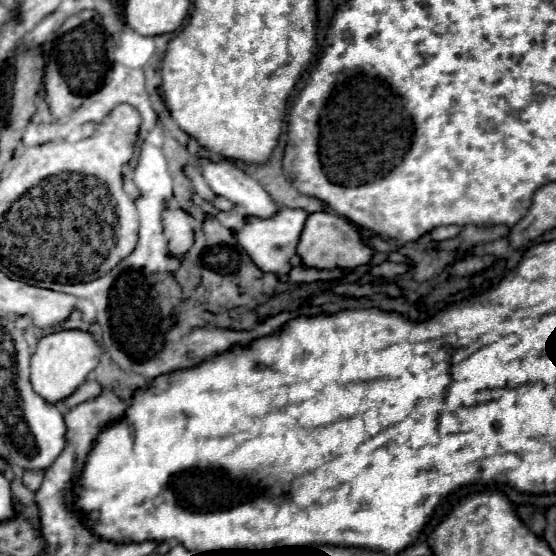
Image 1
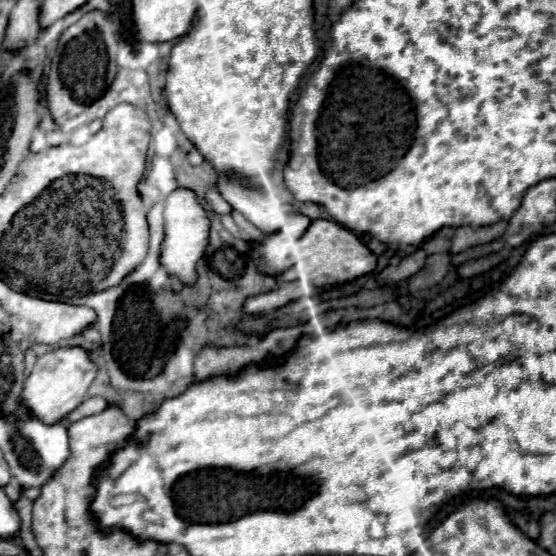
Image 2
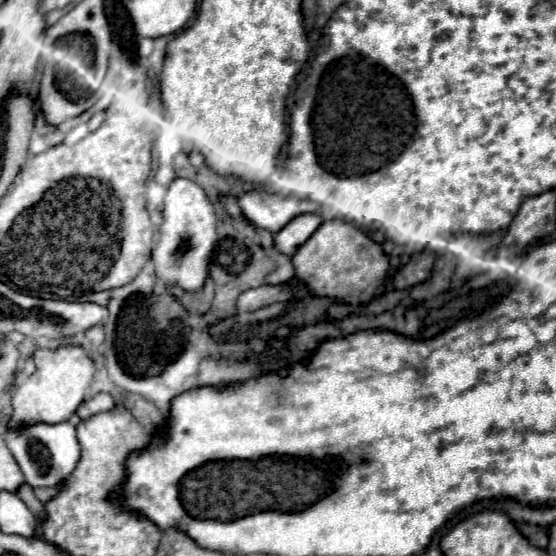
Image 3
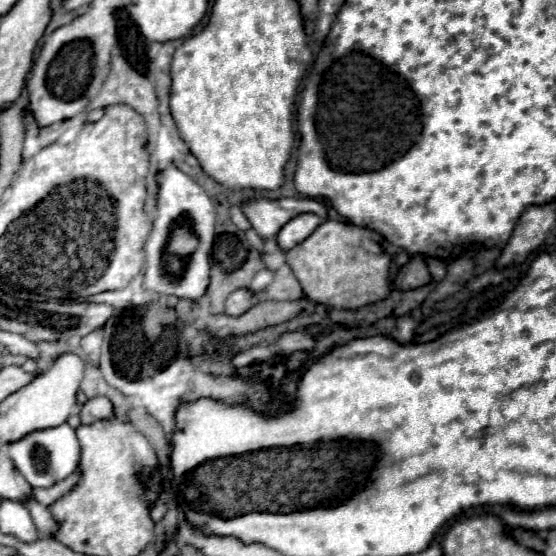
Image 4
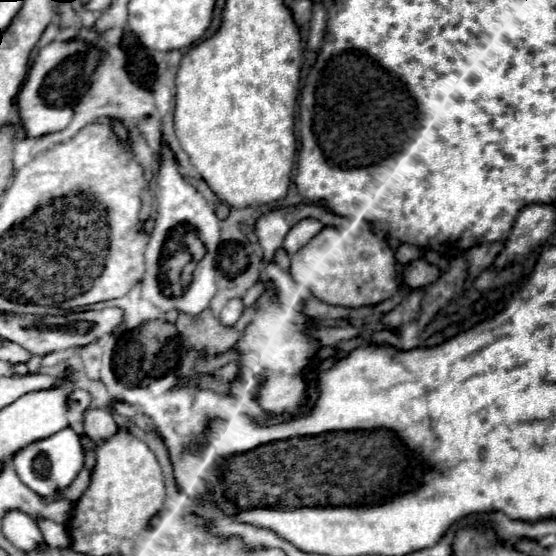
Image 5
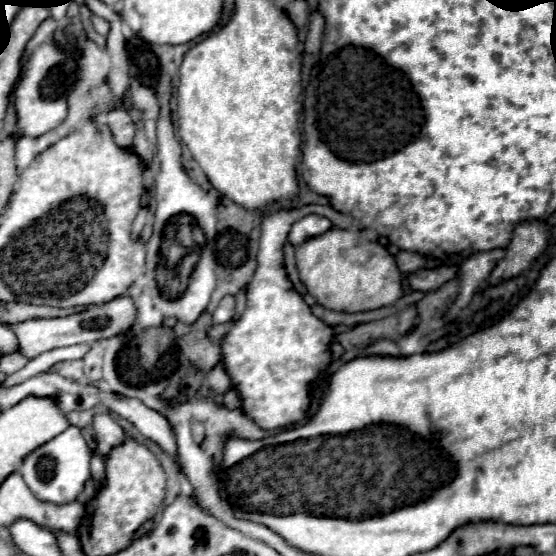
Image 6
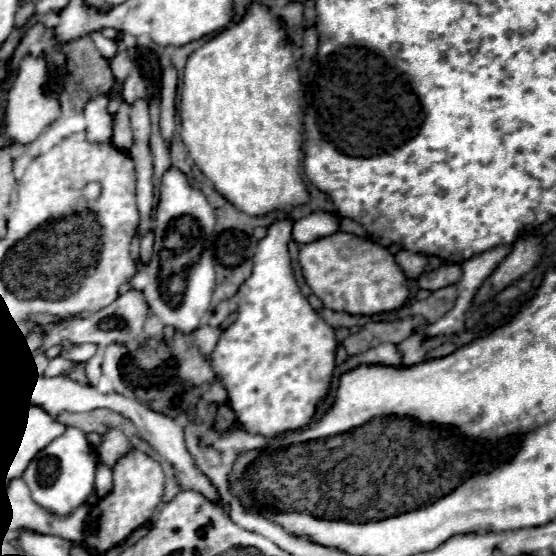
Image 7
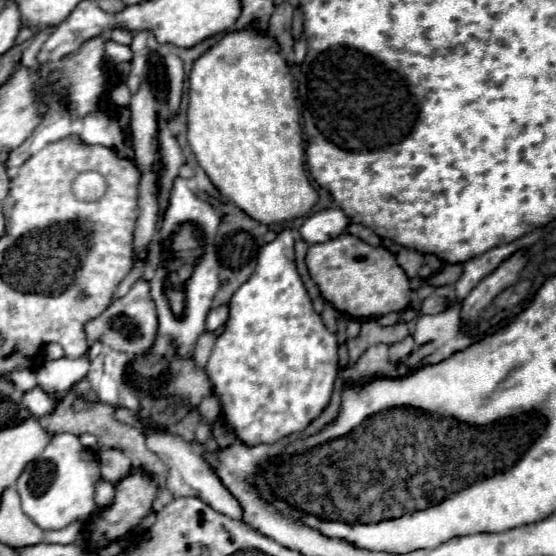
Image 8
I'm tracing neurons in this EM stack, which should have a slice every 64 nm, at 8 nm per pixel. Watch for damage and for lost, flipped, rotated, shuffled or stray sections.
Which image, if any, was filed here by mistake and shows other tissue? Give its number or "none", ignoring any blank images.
none

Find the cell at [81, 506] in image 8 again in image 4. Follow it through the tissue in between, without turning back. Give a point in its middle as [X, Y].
[43, 458]

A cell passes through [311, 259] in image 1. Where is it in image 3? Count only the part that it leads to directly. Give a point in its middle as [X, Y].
[341, 263]

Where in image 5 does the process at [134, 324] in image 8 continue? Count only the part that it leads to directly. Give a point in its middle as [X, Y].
[40, 336]

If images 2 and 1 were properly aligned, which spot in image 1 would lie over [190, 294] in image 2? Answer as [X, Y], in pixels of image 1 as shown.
[187, 288]

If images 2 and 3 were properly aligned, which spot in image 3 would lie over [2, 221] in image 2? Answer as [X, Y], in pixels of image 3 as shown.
[1, 220]

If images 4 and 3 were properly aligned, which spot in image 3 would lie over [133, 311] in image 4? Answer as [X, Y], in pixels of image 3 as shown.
[138, 313]

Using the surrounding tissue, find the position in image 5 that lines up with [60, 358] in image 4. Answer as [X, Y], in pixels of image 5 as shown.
[59, 363]

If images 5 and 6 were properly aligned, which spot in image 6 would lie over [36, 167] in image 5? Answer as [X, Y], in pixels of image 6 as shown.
[43, 162]

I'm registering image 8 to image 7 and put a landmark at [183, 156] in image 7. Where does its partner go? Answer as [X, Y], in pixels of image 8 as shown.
[188, 158]

